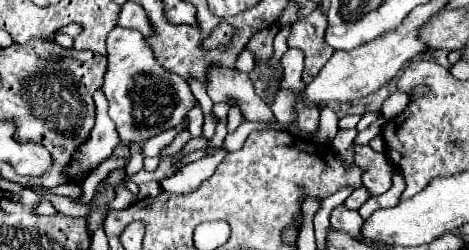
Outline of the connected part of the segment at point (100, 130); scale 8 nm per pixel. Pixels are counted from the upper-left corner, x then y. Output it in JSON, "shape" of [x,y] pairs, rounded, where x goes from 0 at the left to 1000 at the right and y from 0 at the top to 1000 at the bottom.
{"shape":[[[207,360],[198,376],[198,392],[203,392],[203,424],[207,424],[203,504],[198,504],[186,568],[177,568],[177,584],[168,584],[168,600],[160,608],[160,632],[151,632],[151,648],[143,664],[147,736],[168,736],[177,720],[177,704],[190,696],[194,680],[203,680],[215,648],[224,648],[241,616],[245,584],[254,576],[245,496],[237,488],[232,456],[228,456],[228,392],[220,384],[215,360]]]}

